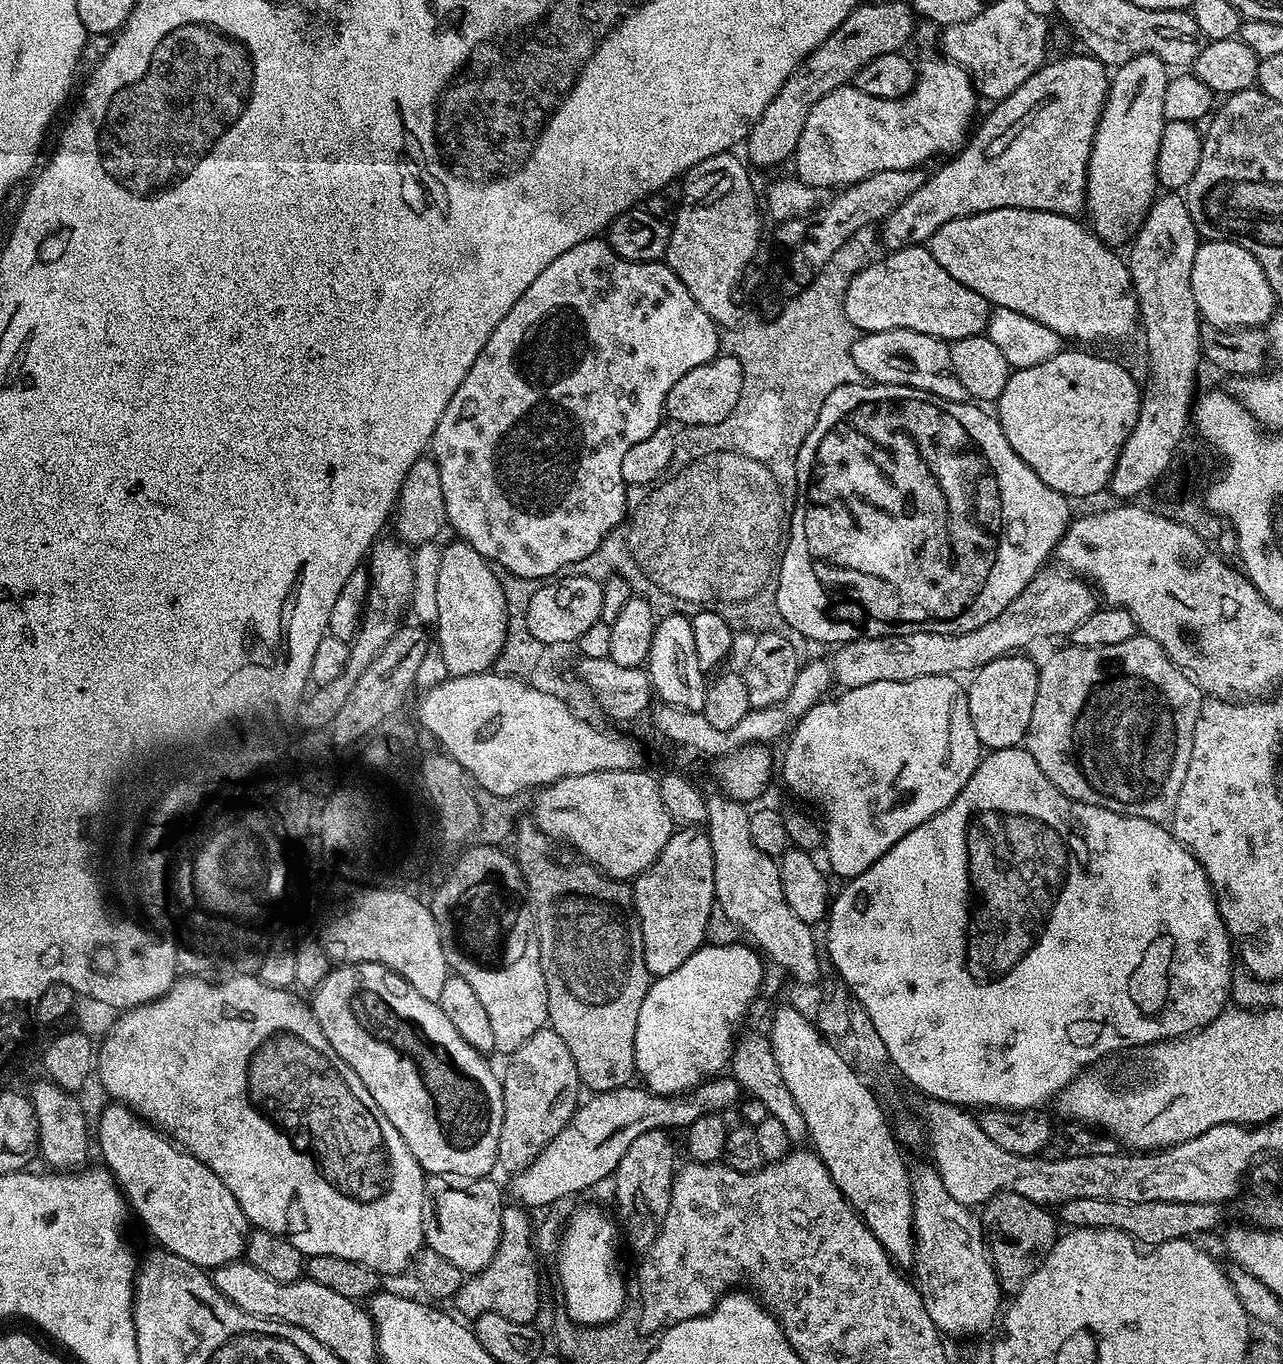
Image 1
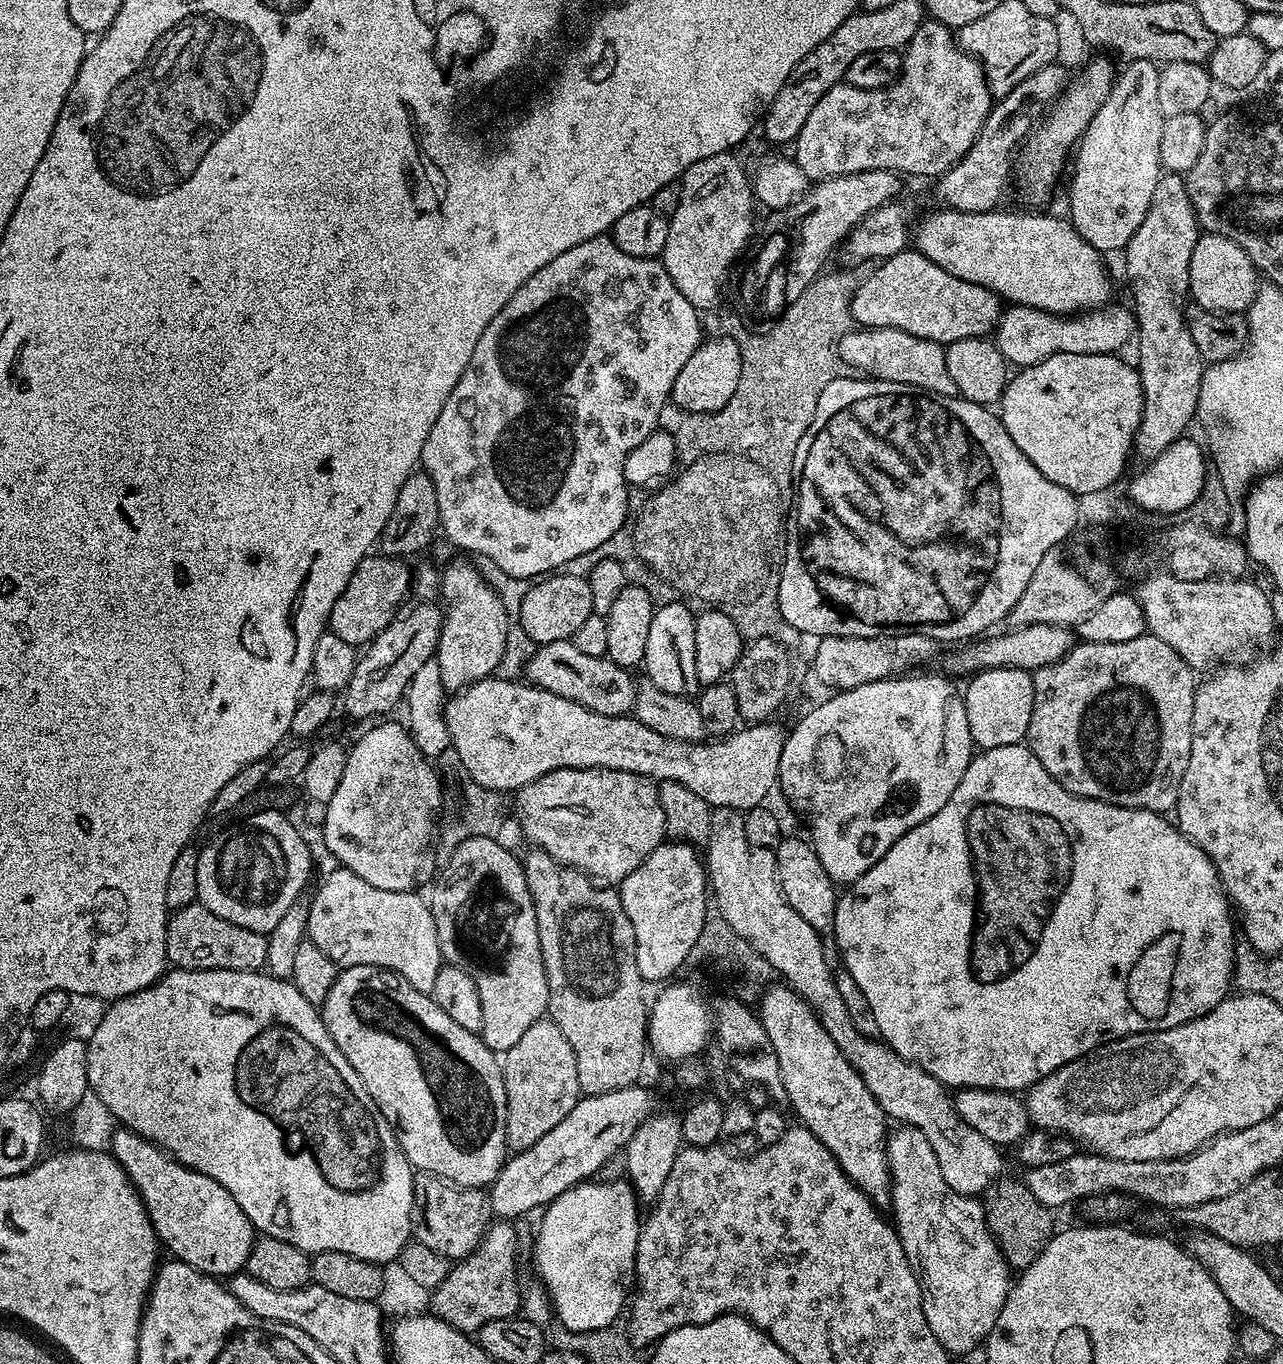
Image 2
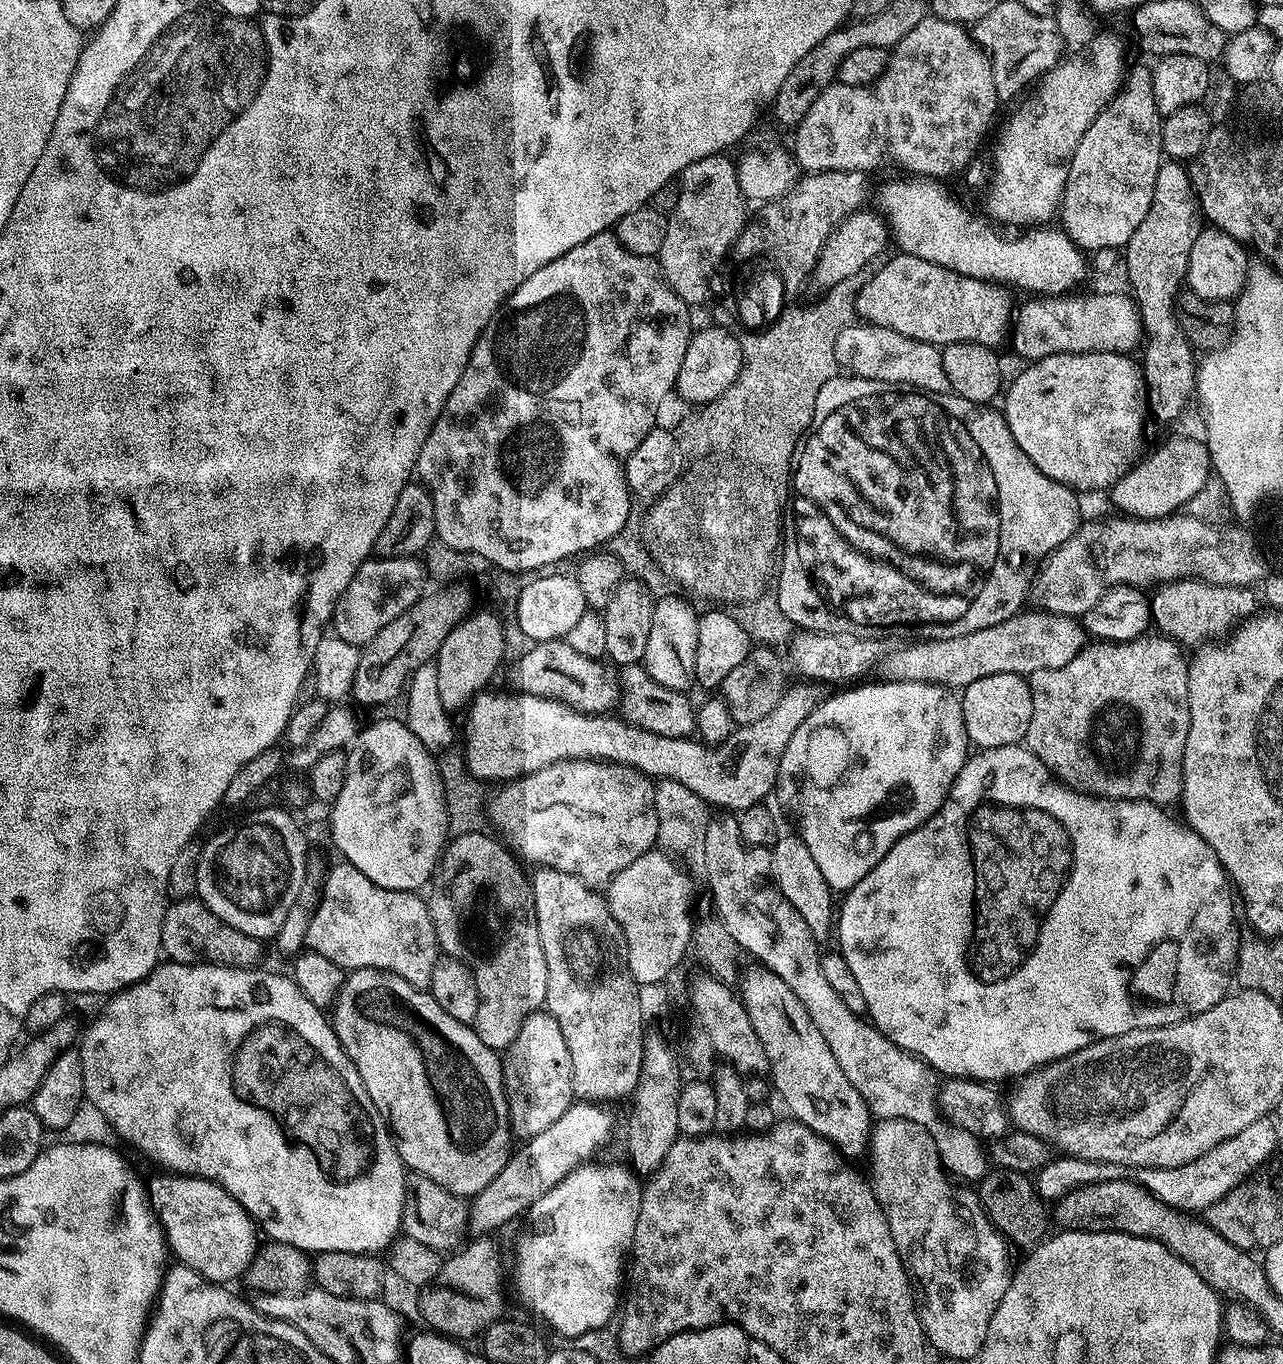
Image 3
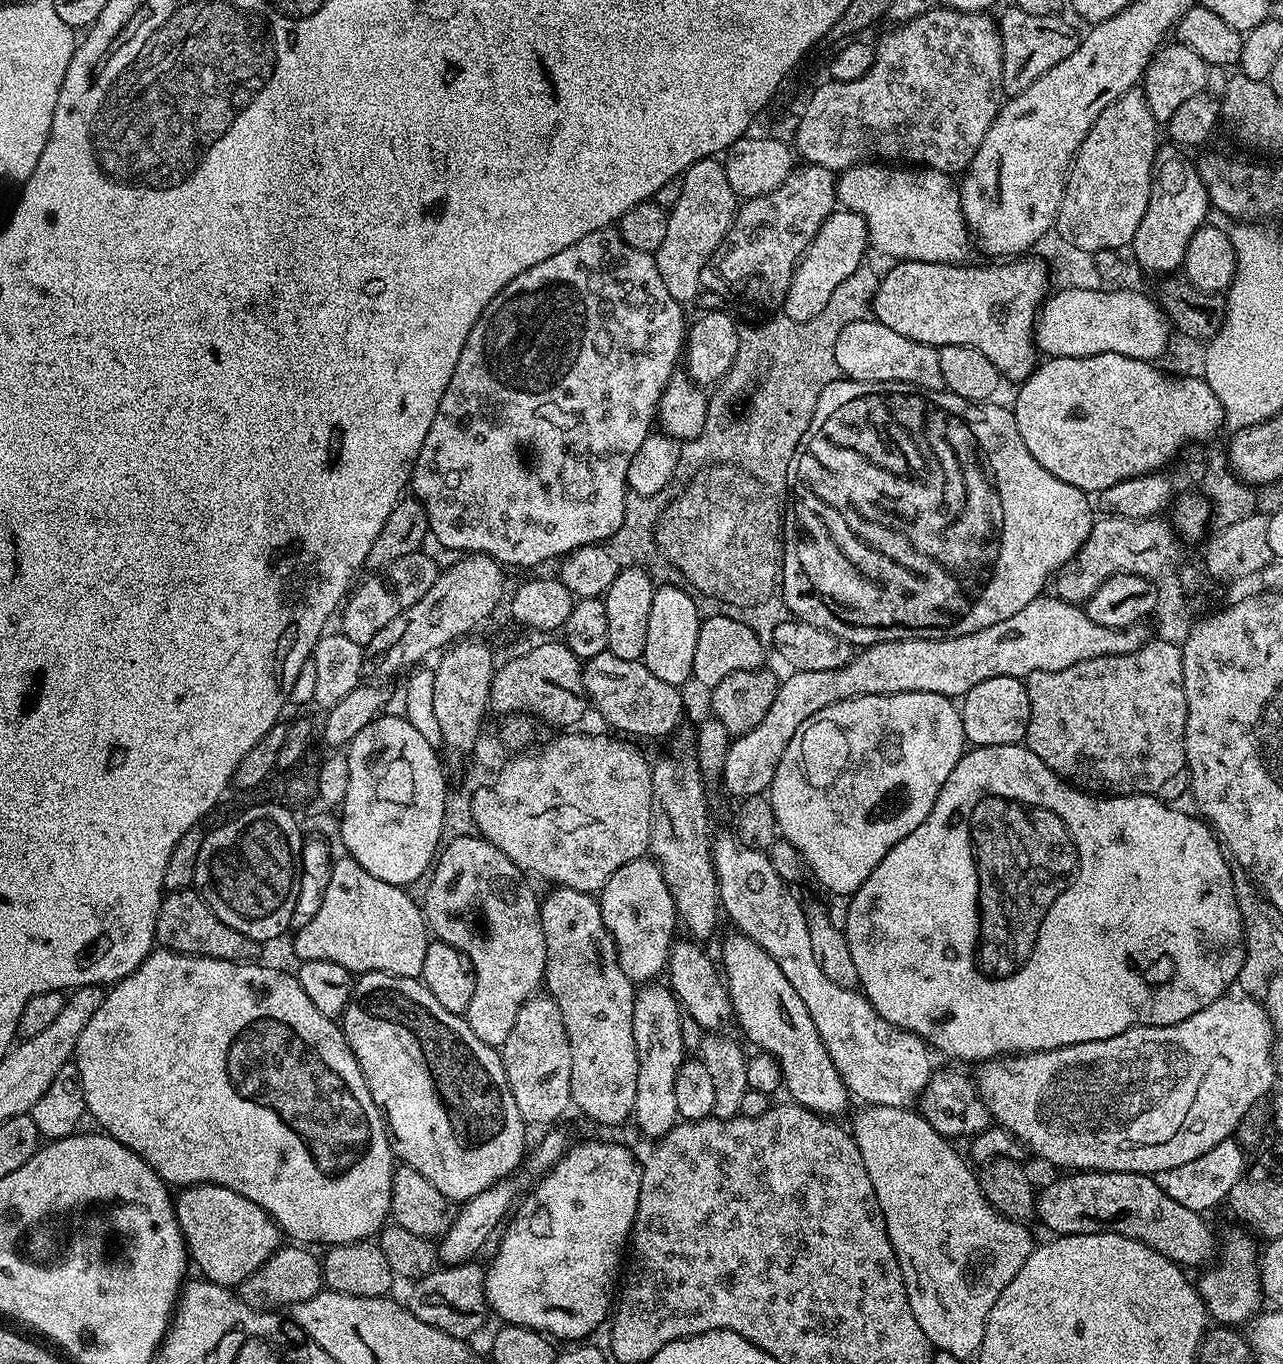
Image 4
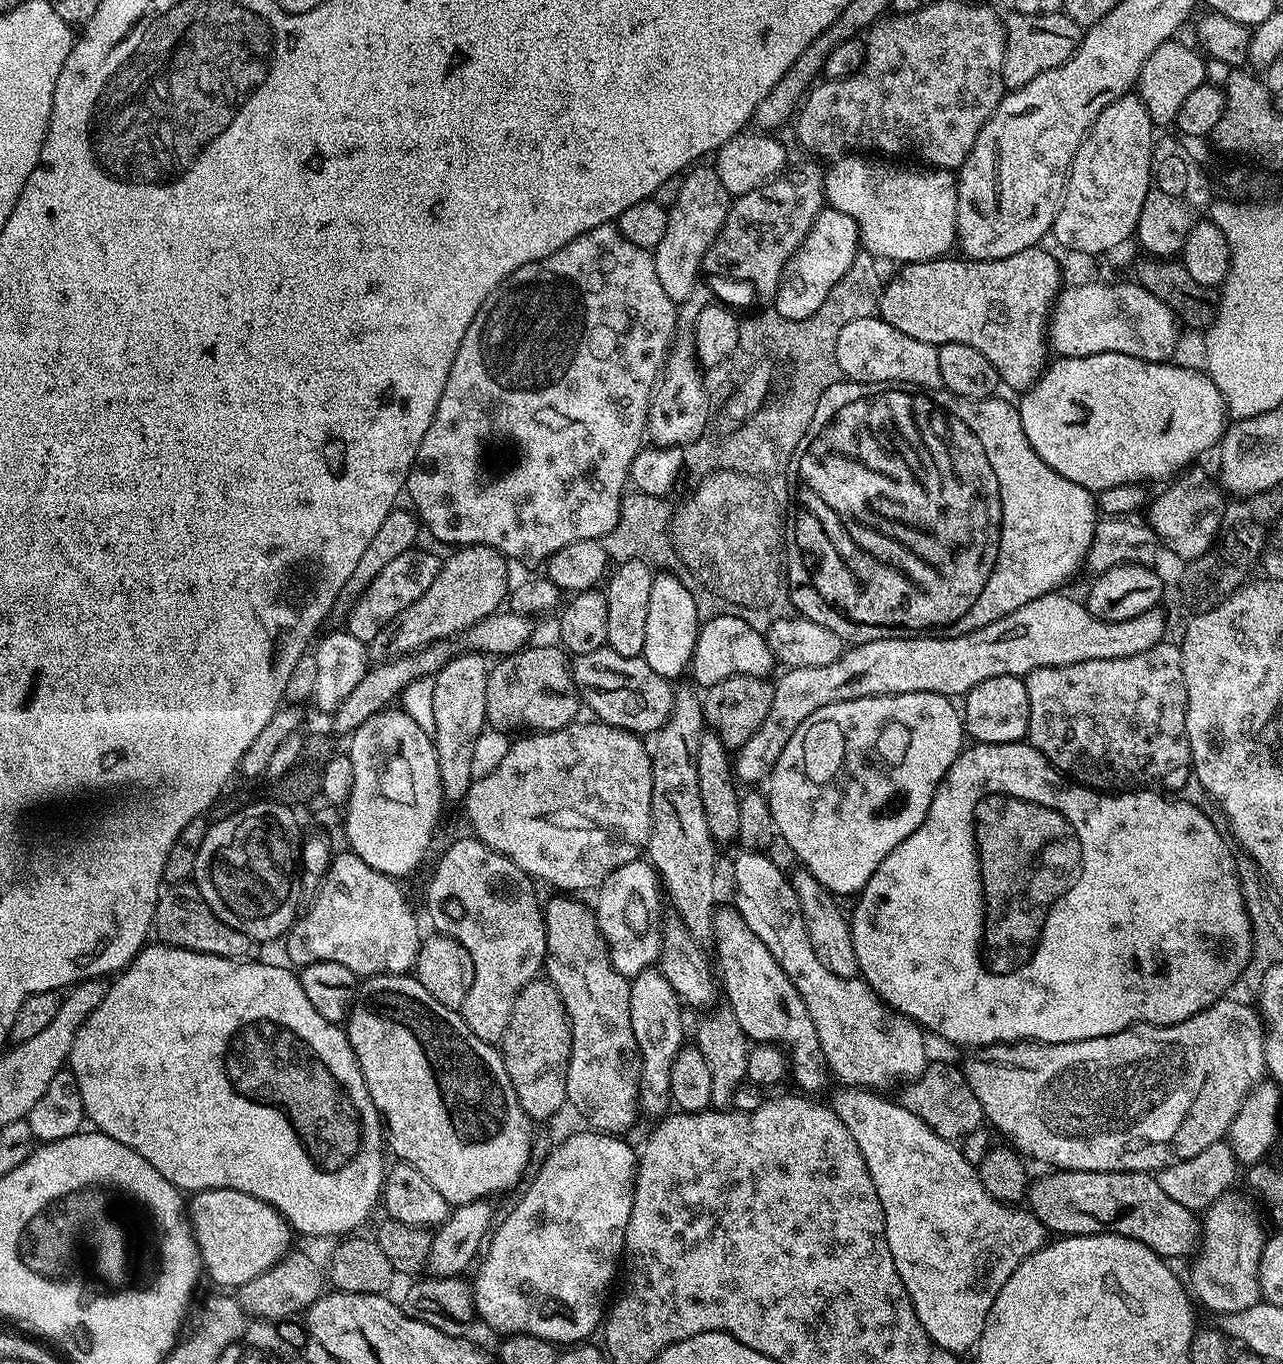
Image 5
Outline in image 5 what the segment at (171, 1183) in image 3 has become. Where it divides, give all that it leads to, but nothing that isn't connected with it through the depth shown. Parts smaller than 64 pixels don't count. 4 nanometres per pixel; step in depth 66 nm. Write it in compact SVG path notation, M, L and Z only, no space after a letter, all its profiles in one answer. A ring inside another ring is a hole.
M211 1188L191 1197L190 1223L196 1245L200 1248L203 1271L216 1284L239 1290L250 1278L258 1278L279 1260L289 1255L293 1247L293 1229L280 1211L250 1194L229 1188Z

